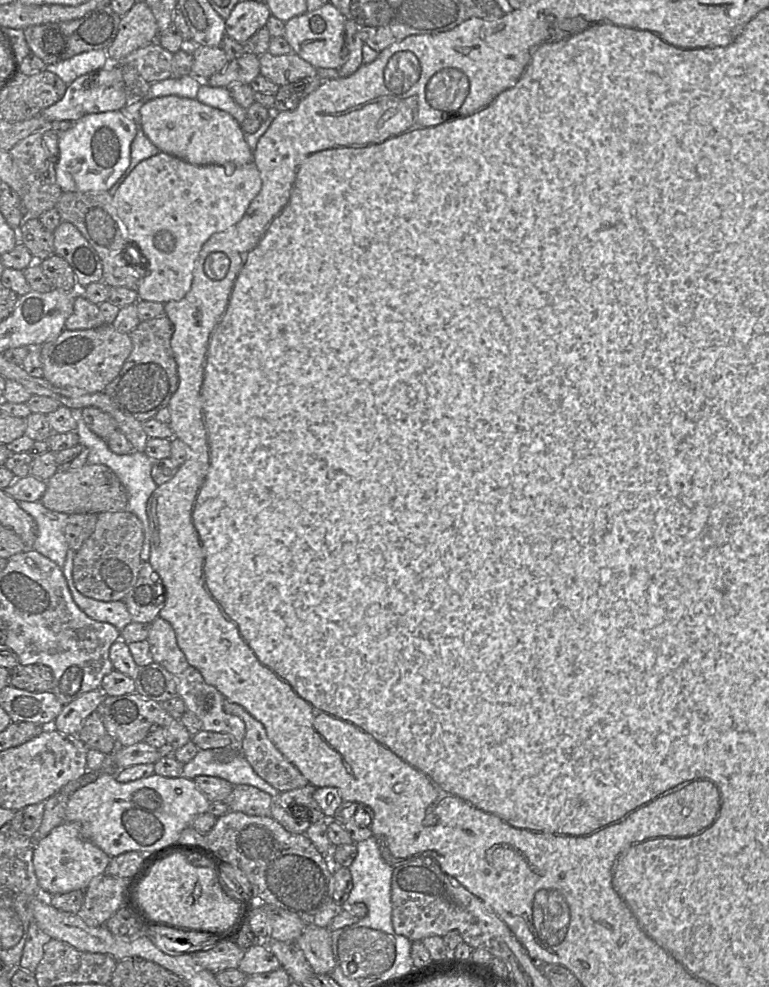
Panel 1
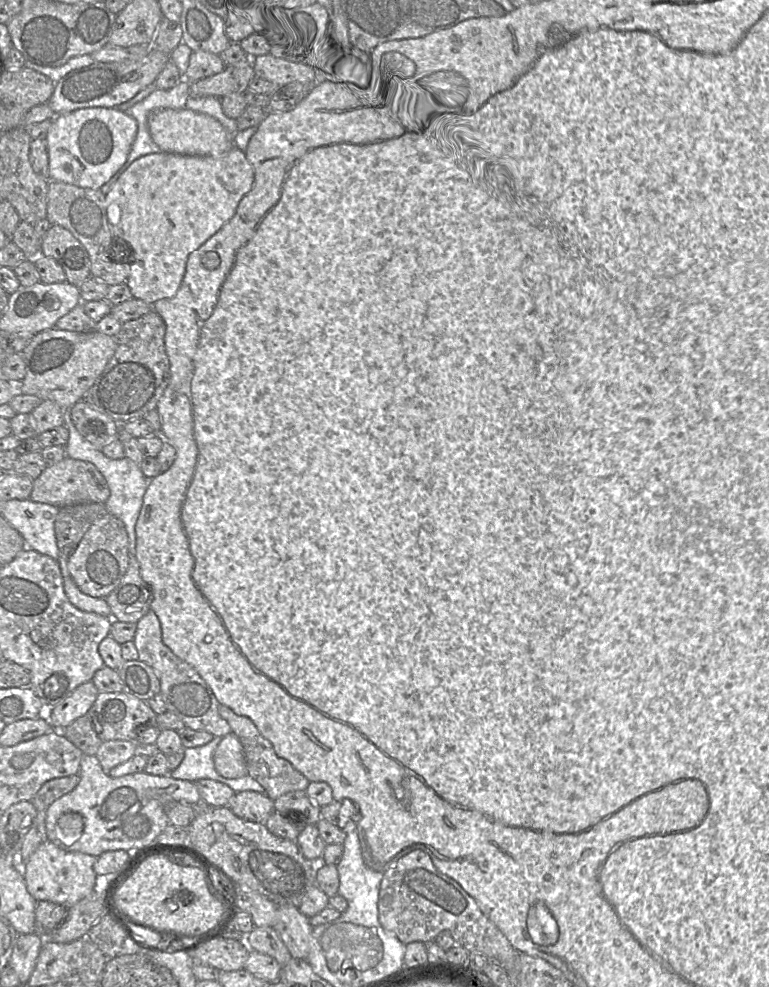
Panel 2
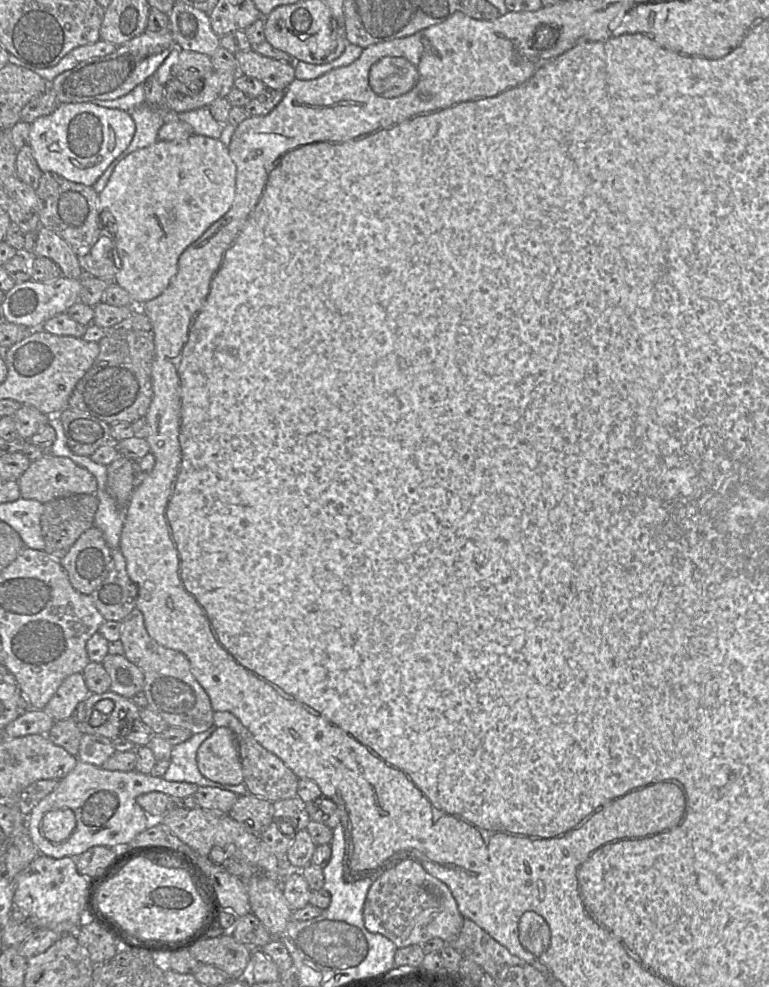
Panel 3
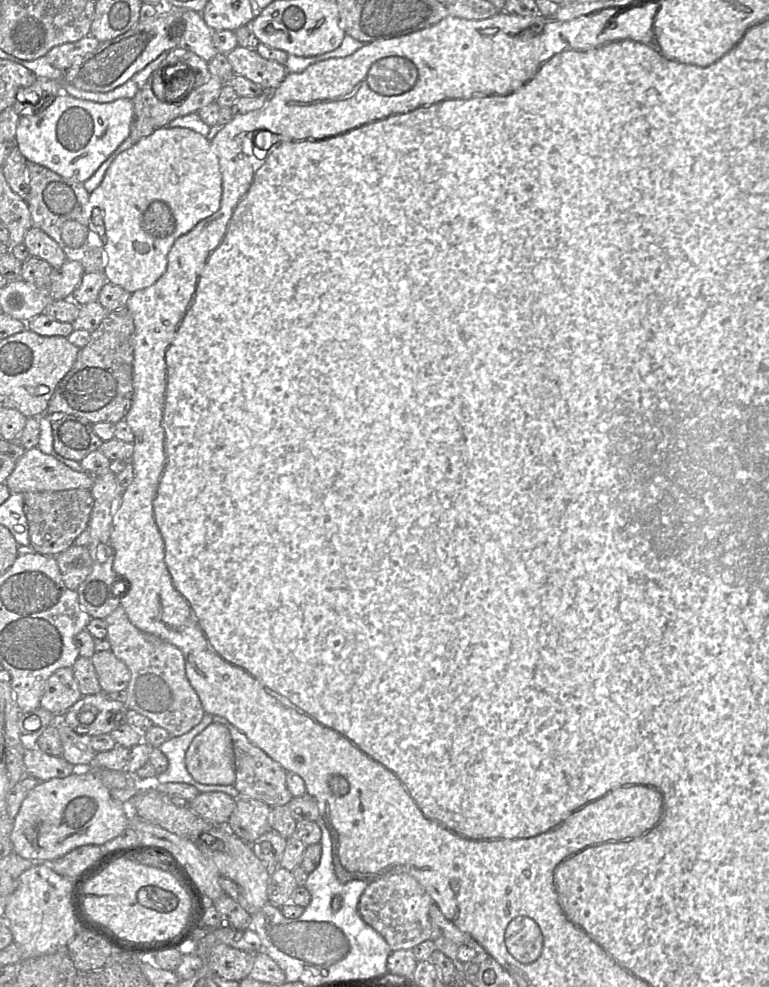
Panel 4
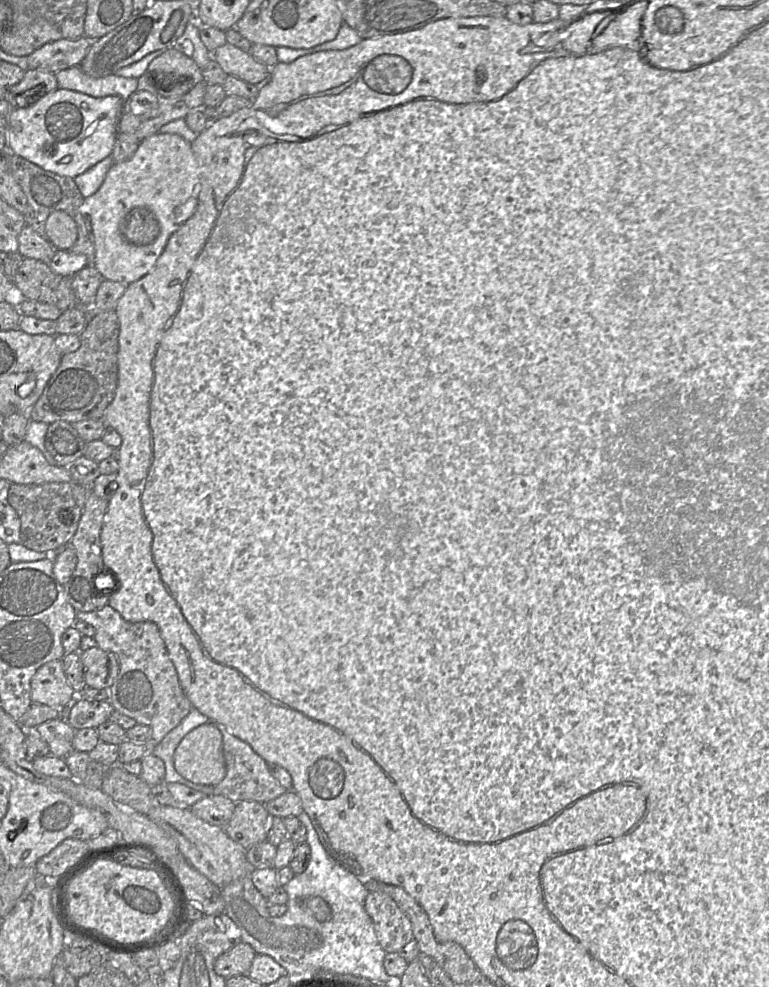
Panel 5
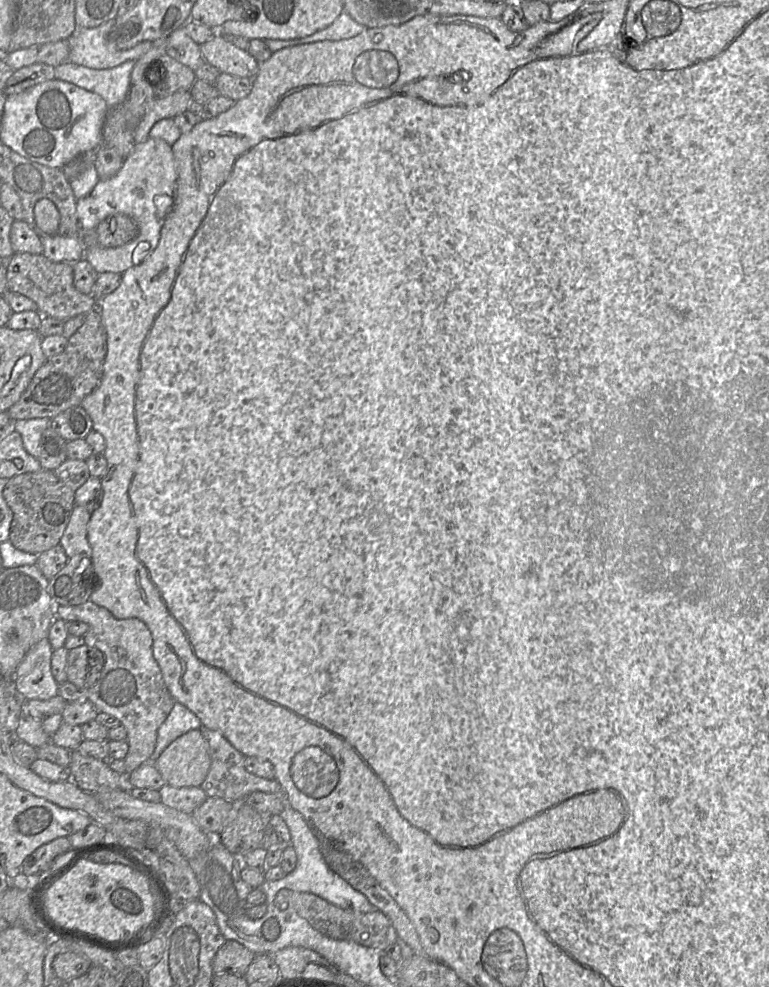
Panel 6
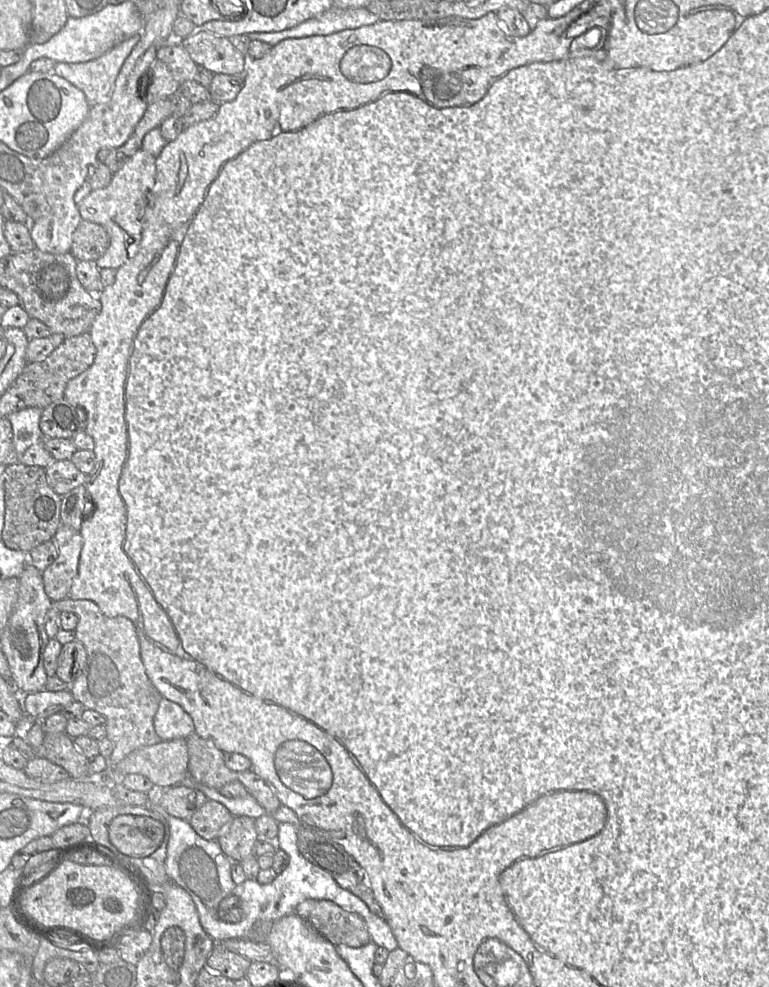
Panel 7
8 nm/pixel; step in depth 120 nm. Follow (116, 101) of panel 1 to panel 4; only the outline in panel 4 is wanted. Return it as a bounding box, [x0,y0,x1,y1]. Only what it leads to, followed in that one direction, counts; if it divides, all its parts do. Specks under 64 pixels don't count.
[62,5,187,92]

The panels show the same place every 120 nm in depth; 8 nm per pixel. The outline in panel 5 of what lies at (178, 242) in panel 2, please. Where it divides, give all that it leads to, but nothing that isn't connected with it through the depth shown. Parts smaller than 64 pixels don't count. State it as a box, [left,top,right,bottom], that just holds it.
[80,132,201,285]

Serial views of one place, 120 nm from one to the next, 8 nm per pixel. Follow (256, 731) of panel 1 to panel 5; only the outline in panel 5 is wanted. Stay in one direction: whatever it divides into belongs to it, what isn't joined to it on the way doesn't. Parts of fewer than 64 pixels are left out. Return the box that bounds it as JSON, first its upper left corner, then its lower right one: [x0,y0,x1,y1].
[213,723,286,803]

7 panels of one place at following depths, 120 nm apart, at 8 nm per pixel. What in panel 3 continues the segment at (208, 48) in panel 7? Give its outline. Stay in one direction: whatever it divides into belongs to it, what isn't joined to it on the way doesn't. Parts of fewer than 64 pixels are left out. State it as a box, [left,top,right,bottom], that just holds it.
[235,49,296,91]

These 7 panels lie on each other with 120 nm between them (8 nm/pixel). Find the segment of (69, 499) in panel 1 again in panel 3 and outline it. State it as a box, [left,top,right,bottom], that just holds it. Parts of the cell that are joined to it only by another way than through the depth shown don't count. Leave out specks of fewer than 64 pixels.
[17,453,98,504]

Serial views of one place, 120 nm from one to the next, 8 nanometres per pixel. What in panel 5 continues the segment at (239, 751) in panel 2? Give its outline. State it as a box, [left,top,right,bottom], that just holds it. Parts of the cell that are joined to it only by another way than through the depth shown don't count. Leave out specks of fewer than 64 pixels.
[174,723,223,786]

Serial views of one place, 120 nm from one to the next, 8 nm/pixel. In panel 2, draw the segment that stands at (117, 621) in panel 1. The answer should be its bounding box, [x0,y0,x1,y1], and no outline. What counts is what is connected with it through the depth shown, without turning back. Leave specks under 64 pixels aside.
[58,555,112,617]

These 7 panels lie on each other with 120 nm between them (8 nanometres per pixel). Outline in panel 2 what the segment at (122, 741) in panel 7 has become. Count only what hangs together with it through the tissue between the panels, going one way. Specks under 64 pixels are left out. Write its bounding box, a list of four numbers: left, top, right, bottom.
[133,611,232,737]

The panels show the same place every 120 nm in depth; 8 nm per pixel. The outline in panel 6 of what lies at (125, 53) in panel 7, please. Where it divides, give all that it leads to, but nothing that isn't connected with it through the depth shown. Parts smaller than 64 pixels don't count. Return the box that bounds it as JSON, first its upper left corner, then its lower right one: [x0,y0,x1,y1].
[55,61,134,108]

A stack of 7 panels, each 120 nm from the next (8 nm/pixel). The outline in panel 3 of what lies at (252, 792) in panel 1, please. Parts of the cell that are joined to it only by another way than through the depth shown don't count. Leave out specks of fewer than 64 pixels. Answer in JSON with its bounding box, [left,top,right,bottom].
[228,793,274,834]

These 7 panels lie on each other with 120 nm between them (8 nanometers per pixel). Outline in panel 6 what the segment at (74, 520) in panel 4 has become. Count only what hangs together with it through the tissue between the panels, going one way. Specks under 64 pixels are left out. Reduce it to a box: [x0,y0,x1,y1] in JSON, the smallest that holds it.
[4,470,75,555]

